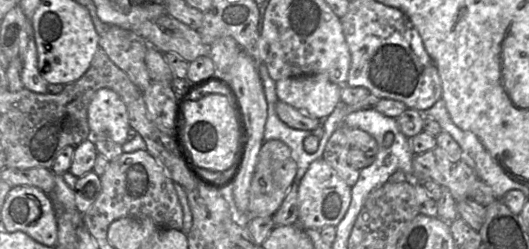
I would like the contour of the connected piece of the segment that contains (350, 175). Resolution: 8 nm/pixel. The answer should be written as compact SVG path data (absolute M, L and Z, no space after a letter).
M341 125L327 141L322 158L349 187L352 187L359 178L360 170L351 167L348 163L350 149L351 146L344 134L343 125Z

